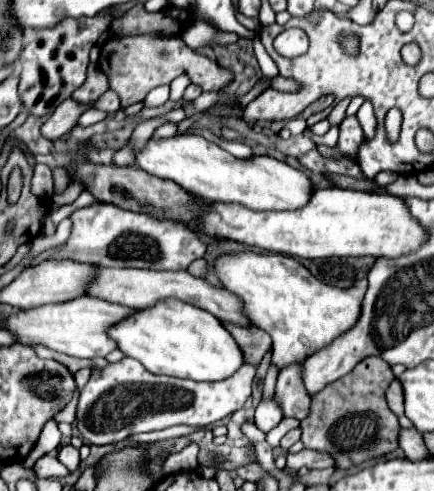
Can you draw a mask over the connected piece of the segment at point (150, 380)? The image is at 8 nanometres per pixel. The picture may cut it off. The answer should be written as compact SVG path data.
M123 358L103 370L93 370L77 404L77 428L91 444L113 444L131 434L163 430L177 424L209 426L239 408L251 396L255 366L245 364L231 378L221 382L187 382L183 378L163 378L143 370L141 362Z

